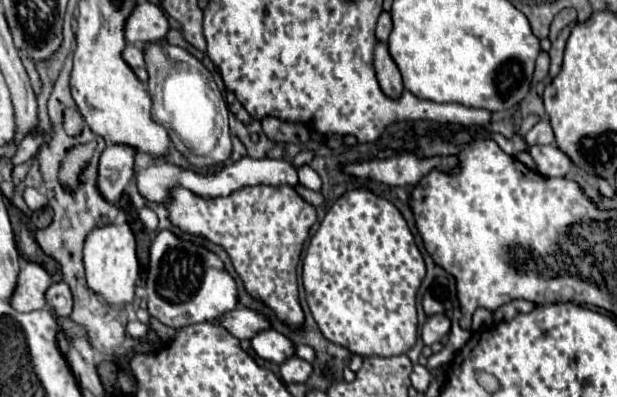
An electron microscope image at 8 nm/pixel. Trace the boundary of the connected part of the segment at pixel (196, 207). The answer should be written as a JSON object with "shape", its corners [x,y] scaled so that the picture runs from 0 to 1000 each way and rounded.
{"shape":[[[420,463],[420,469],[397,469],[391,479],[381,479],[371,494],[358,494],[358,499],[319,499],[319,489],[290,469],[287,479],[280,479],[280,509],[267,509],[267,524],[274,534],[277,564],[287,569],[293,584],[332,599],[332,605],[365,625],[365,635],[371,640],[371,650],[378,660],[378,675],[384,680],[384,690],[394,705],[394,720],[407,751],[423,756],[429,771],[436,771],[446,786],[449,806],[465,816],[468,831],[475,831],[475,836],[491,831],[494,791],[485,766],[478,675],[485,665],[488,625],[501,594],[501,579],[514,554],[514,539],[511,539],[511,524],[478,484],[478,474]]]}

